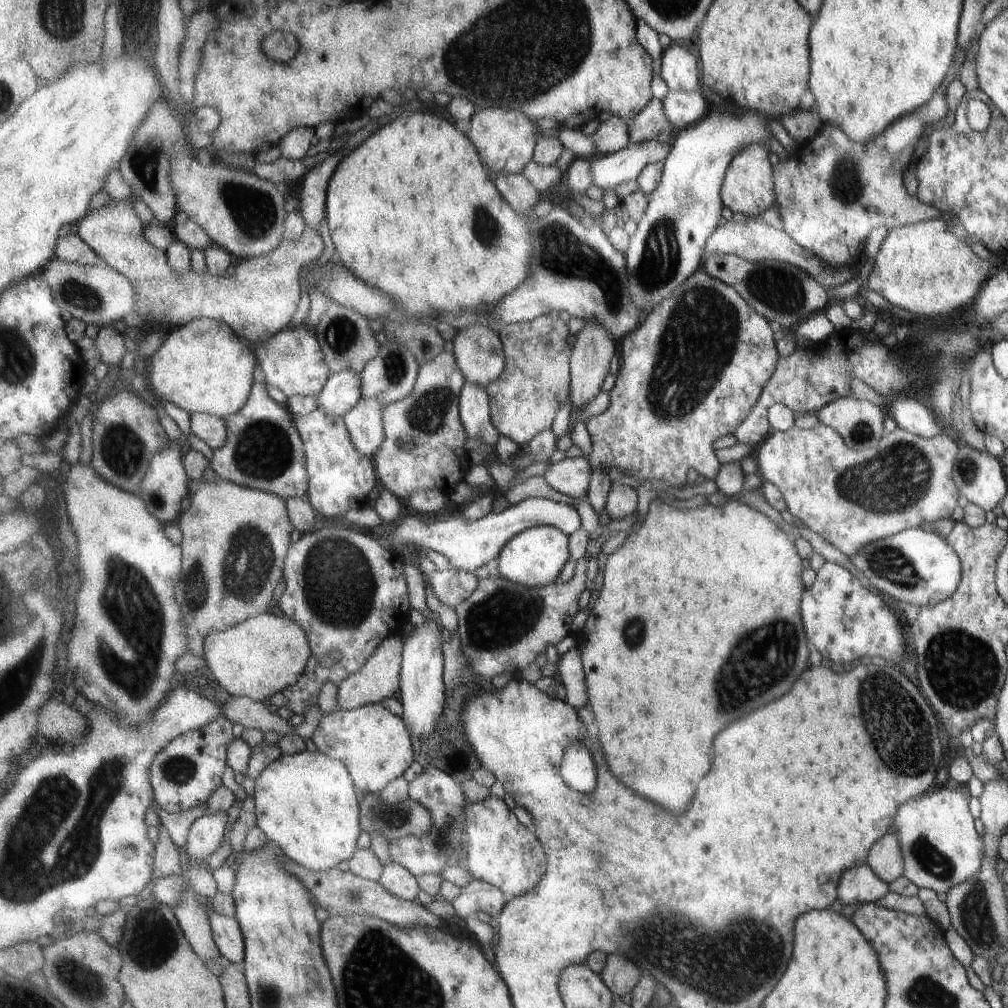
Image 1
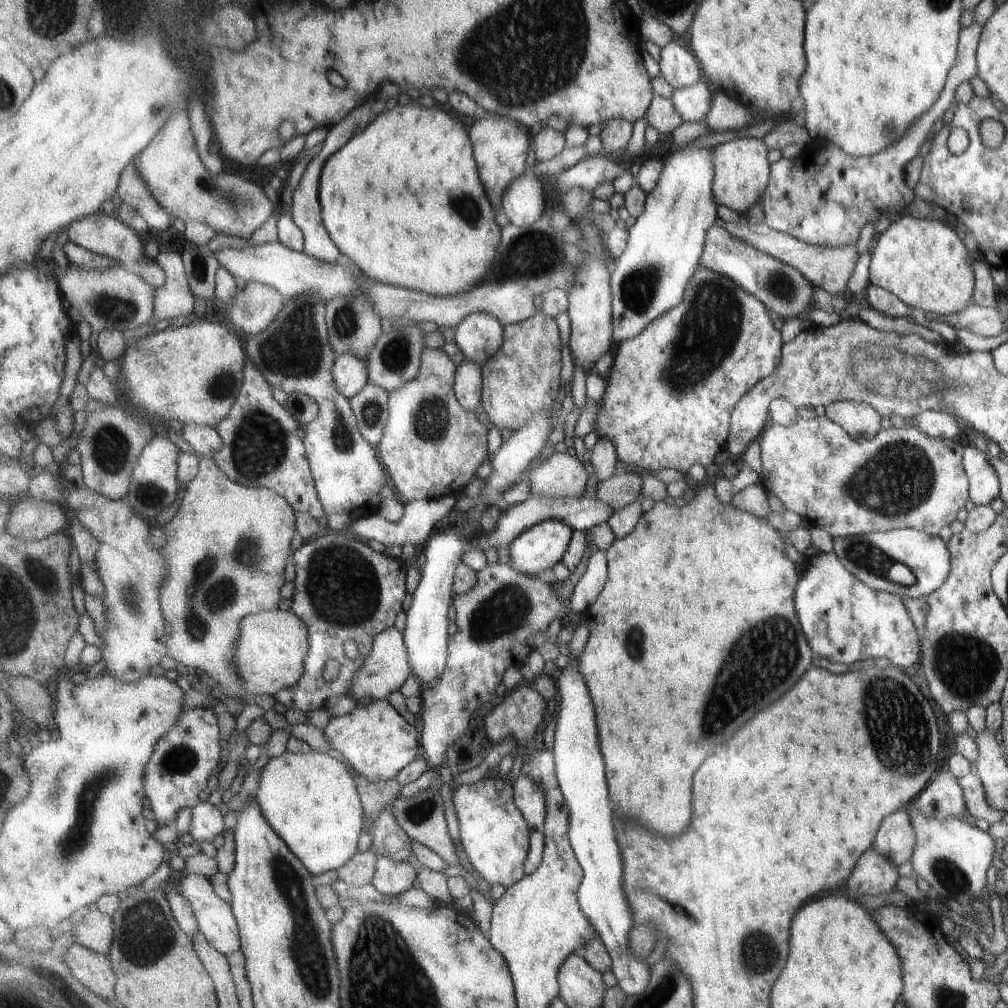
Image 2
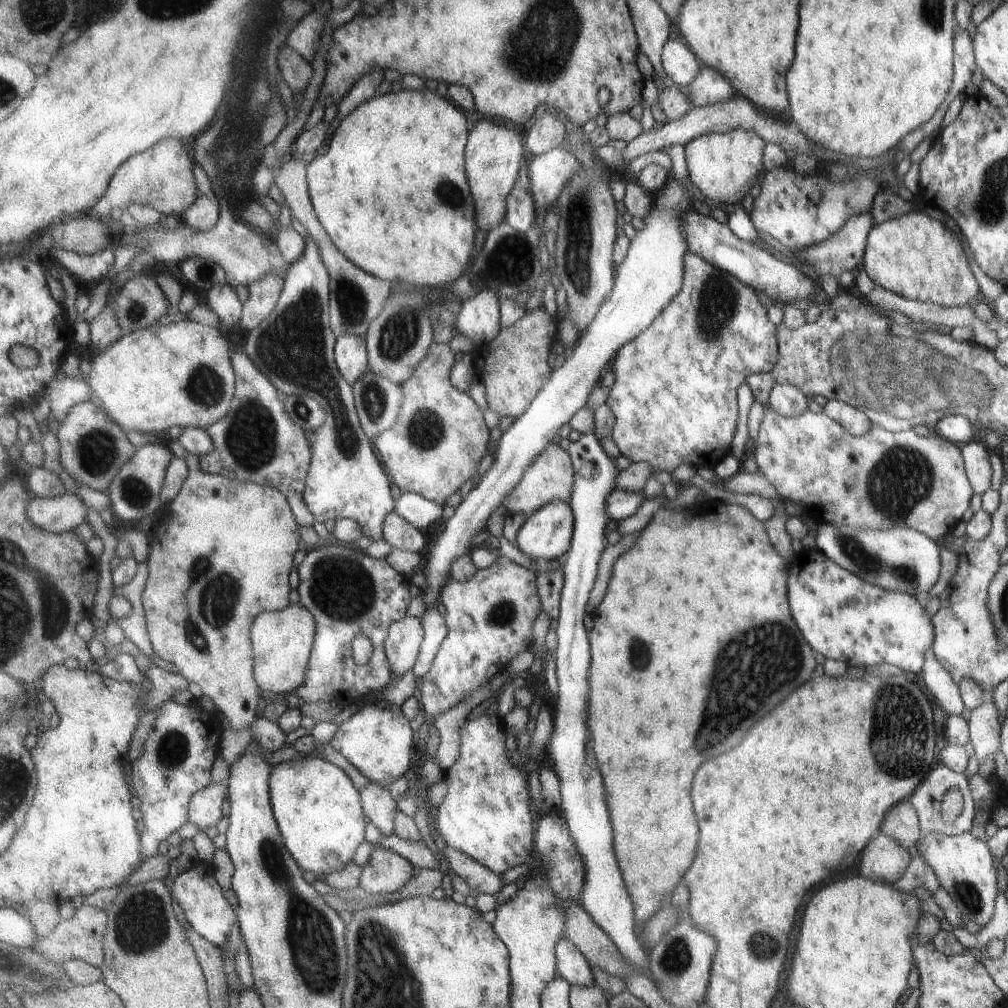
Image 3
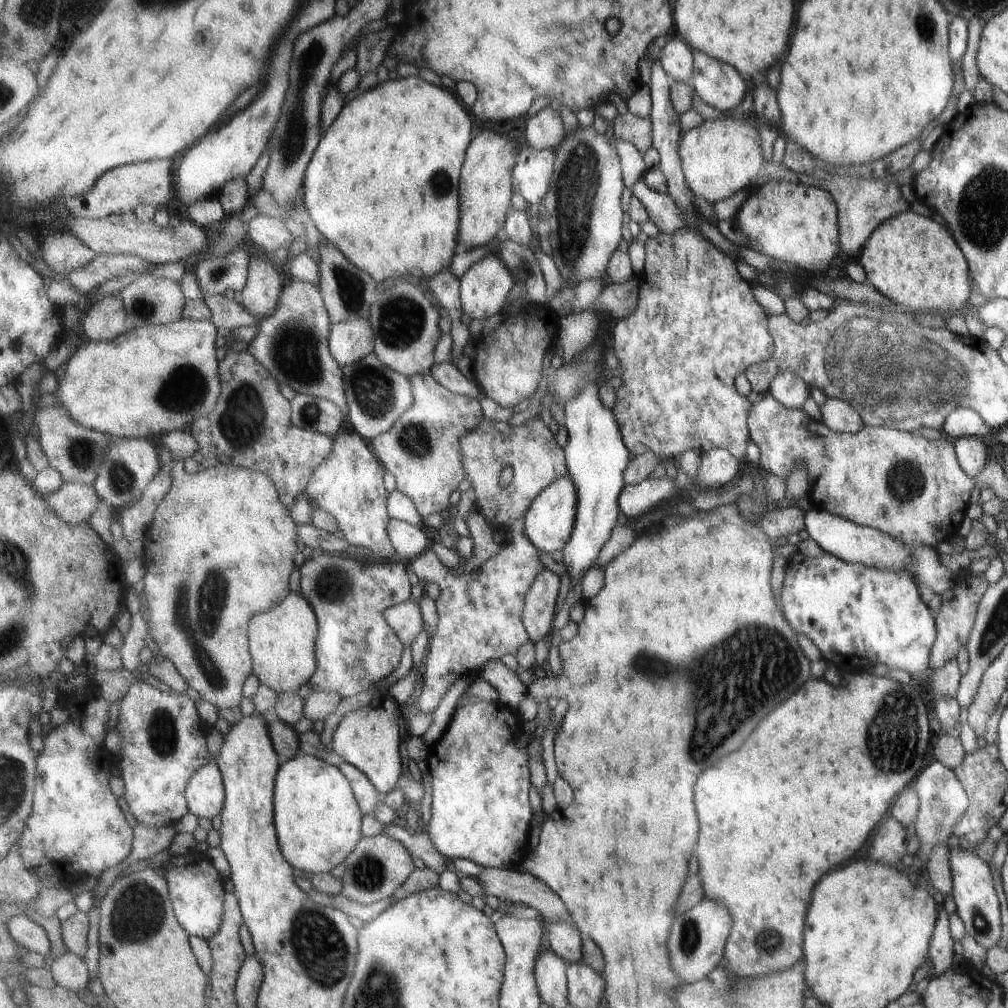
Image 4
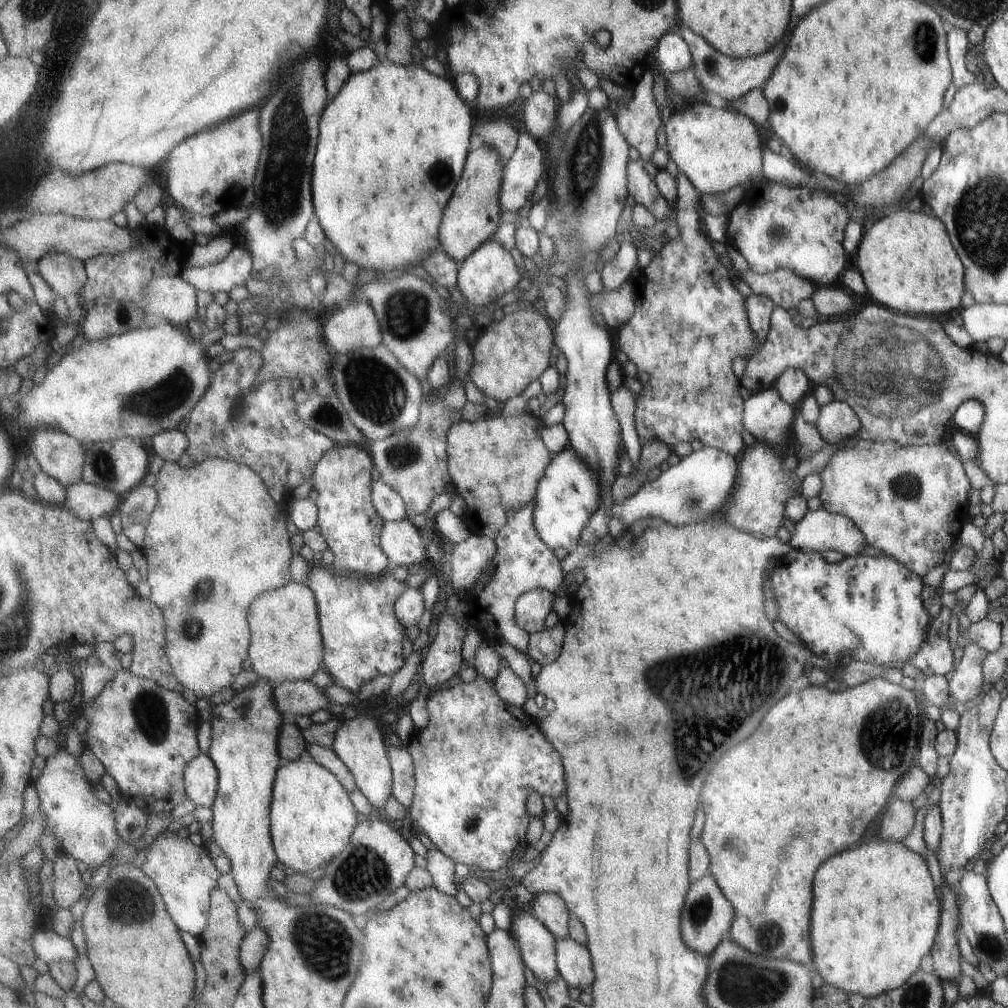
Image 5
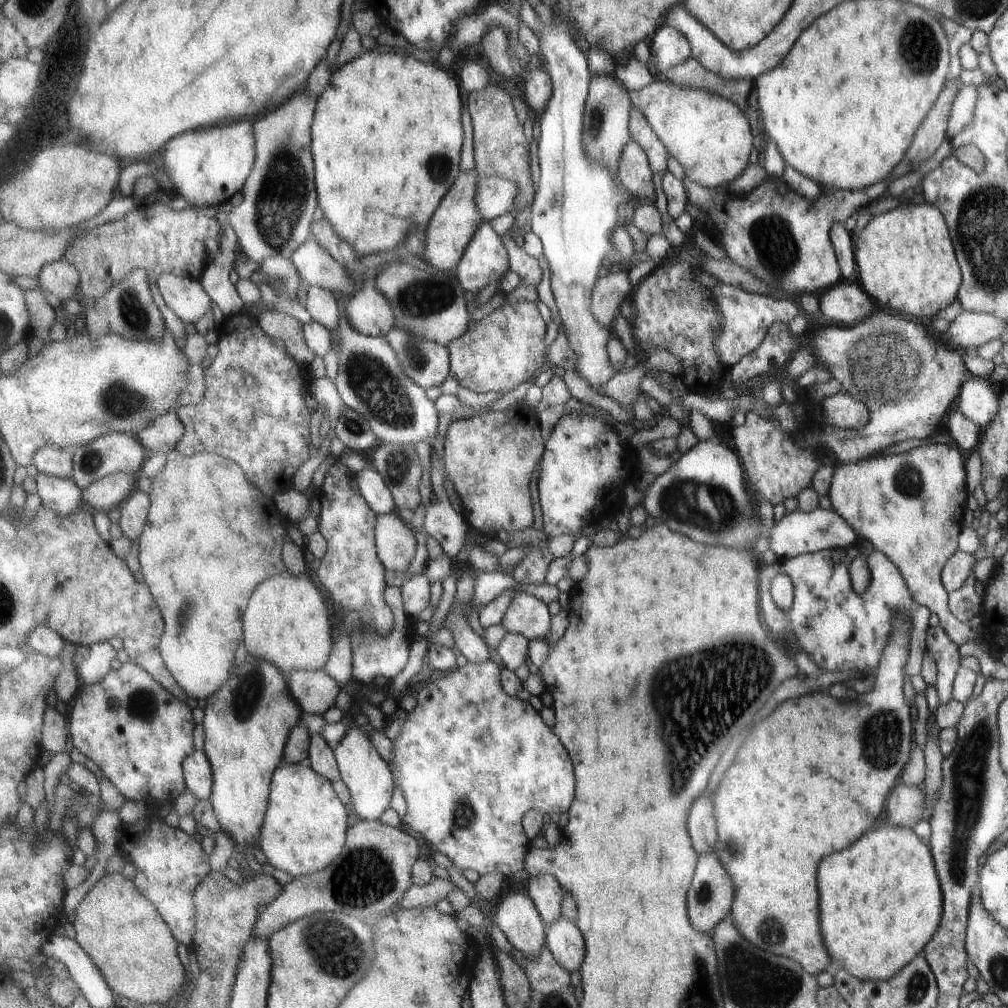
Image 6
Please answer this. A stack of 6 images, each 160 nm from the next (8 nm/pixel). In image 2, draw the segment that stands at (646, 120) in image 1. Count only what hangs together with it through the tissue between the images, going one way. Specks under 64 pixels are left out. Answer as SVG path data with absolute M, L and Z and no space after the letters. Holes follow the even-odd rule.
M654 95L652 105L646 114L647 124L659 132L661 137L669 135L683 124L684 118L676 109L673 99Z

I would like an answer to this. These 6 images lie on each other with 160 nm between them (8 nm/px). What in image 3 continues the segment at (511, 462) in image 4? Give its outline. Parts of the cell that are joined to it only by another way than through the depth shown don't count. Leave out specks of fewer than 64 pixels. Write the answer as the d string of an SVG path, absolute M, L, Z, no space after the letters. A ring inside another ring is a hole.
M549 444L545 452L528 468L516 489L504 500L508 514L522 514L527 520L533 513L551 501L559 500L571 504L576 481L576 471L571 455L558 444Z

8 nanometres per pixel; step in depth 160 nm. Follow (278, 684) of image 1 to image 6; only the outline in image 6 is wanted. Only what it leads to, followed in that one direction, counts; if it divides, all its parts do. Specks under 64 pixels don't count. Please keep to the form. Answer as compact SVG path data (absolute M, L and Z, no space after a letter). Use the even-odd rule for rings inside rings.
M290 573L269 578L256 589L248 608L243 637L247 652L267 662L275 662L287 677L297 670L325 668L336 639L322 590L312 578L297 578Z

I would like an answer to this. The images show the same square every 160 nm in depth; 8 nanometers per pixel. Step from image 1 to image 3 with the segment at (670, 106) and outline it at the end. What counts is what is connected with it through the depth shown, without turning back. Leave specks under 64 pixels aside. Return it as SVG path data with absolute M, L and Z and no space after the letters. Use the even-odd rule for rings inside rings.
M703 64L699 77L690 86L688 98L693 106L705 107L727 102L737 94L733 84L719 70Z

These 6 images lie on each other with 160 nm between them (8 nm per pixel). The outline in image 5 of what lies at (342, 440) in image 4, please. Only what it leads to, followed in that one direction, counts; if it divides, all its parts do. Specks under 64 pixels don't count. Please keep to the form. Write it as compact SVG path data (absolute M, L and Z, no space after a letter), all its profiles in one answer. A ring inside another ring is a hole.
M337 444L324 454L311 478L312 486L318 492L316 503L320 533L335 556L331 568L346 573L365 574L366 577L387 572L391 564L381 546L381 533L386 520L377 512L372 499L373 466L374 460L365 452L363 445Z

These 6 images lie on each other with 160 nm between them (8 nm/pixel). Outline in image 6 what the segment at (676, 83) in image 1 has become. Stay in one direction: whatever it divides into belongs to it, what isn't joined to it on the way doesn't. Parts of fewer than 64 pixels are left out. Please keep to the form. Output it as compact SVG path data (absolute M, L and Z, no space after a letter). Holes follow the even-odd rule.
M663 25L650 41L652 63L666 74L671 68L694 56L691 46L689 40L675 27Z

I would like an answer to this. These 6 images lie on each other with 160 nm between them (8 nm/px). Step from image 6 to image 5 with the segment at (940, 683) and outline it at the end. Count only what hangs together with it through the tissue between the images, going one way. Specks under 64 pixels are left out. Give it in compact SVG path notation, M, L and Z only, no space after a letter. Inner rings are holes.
M941 605L936 618L930 622L925 642L908 664L924 674L947 674L953 668L951 650L947 645L947 624L950 610Z

